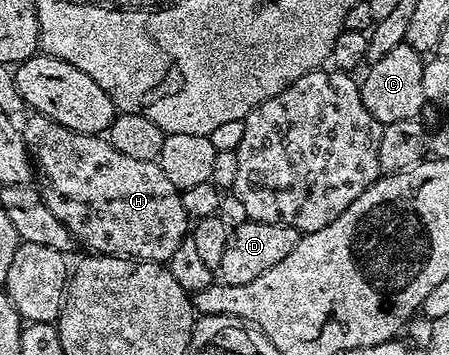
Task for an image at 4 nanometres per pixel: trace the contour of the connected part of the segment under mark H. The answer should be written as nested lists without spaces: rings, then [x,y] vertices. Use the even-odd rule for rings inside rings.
[[[36,112],[30,113],[28,116],[30,118],[26,120],[25,126],[23,125],[23,137],[35,167],[35,185],[41,191],[41,200],[47,204],[47,208],[51,208],[51,213],[54,214],[56,219],[61,220],[65,227],[69,229],[74,240],[80,245],[82,242],[89,249],[86,251],[89,252],[111,254],[115,258],[135,258],[138,262],[168,263],[169,257],[175,252],[175,248],[190,233],[191,219],[183,208],[182,191],[177,190],[175,184],[171,184],[171,180],[167,180],[167,176],[163,176],[163,168],[157,165],[156,162],[135,160],[132,156],[123,156],[123,152],[111,148],[108,137],[95,134],[80,134],[71,128],[63,128],[63,124],[59,124],[55,120]]]

